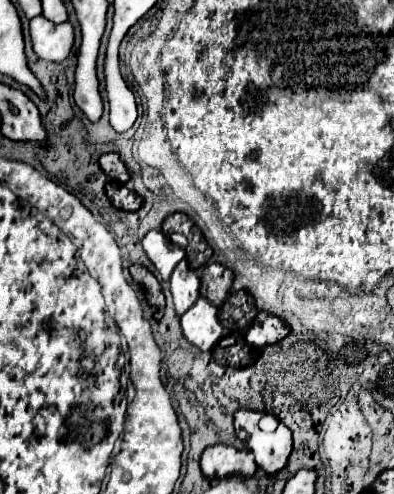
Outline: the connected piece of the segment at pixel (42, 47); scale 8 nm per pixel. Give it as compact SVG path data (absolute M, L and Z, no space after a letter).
M45 16L31 18L31 42L41 60L63 62L73 46L73 26L69 22L55 24Z

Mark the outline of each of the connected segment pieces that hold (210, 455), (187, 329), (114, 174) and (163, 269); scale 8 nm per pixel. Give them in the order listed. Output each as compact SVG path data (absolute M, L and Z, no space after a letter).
M211 446L201 454L201 470L205 478L227 478L227 476L247 476L257 472L255 460L247 450L235 450L233 446Z
M199 298L193 308L181 316L183 336L199 350L205 350L205 344L209 340L217 340L219 336L219 322L215 322L215 316L217 308Z
M117 152L103 154L103 156L99 158L99 164L101 164L101 168L103 168L103 172L105 172L107 176L111 176L111 178L115 178L115 180L119 180L119 182L123 182L123 184L129 180L127 166L123 164L123 160L119 158L119 154L117 154Z
M149 230L141 241L145 254L153 262L153 266L159 270L163 280L169 280L173 268L183 260L185 252L177 244L169 240L161 230Z

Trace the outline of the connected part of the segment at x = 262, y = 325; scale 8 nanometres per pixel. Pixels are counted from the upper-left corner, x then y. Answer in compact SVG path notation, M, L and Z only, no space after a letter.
M259 312L245 338L251 346L269 346L279 342L287 334L289 334L289 326L283 320L279 320L269 312Z

